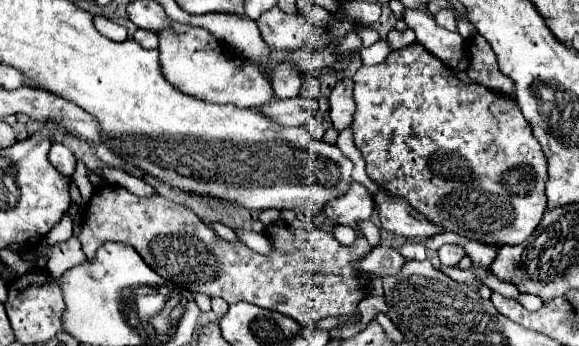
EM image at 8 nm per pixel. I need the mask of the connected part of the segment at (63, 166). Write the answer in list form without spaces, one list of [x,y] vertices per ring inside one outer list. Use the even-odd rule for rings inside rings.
[[[55,143],[49,151],[49,163],[63,175],[71,177],[75,173],[75,155],[61,143]]]

